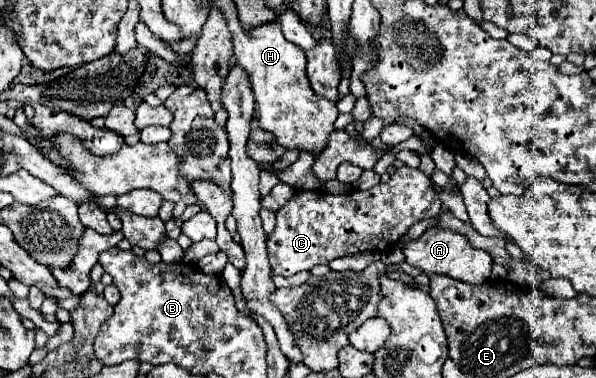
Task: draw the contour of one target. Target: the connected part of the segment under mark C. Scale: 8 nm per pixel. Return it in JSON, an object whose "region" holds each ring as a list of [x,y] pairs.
{"region":[[[398,168],[386,182],[370,190],[348,194],[328,194],[326,190],[300,190],[276,212],[276,228],[266,238],[270,266],[274,274],[294,276],[316,264],[328,264],[334,258],[360,252],[384,252],[396,244],[412,224],[432,218],[442,210],[442,202],[432,180],[420,170]]]}

